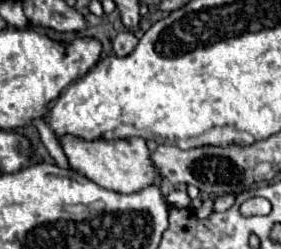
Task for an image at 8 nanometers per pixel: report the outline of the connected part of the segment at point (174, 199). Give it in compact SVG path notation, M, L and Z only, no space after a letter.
M173 191L165 197L165 201L169 207L177 207L177 209L187 209L191 205L191 199L185 191Z

